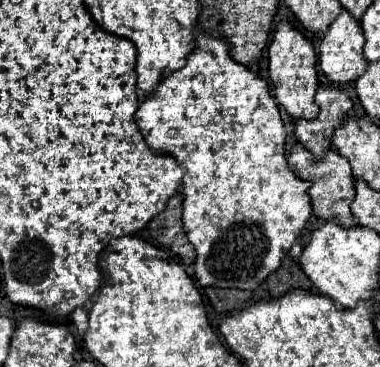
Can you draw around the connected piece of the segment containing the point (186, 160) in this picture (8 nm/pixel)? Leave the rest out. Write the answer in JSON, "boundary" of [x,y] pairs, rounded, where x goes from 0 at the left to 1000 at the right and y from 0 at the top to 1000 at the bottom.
{"boundary":[[[516,79],[516,112],[511,112],[511,134],[505,144],[495,144],[489,155],[489,177],[468,193],[453,193],[447,204],[437,204],[411,237],[400,253],[389,253],[379,264],[379,275],[368,281],[353,324],[389,390],[395,406],[405,411],[437,411],[447,422],[463,428],[468,450],[484,460],[484,488],[479,488],[479,531],[484,531],[484,548],[479,548],[479,608],[484,608],[484,629],[500,651],[500,662],[511,668],[516,678],[516,755],[526,766],[526,777],[558,777],[558,782],[621,782],[621,787],[674,787],[716,738],[726,738],[737,728],[737,711],[747,700],[753,684],[763,684],[768,662],[789,646],[805,602],[816,597],[821,586],[821,559],[816,559],[816,542],[811,542],[811,510],[816,499],[805,499],[800,488],[784,488],[763,455],[758,455],[758,439],[753,439],[753,411],[747,411],[747,390],[753,390],[753,357],[747,357],[747,341],[742,341],[742,324],[737,324],[737,302],[732,302],[732,286],[726,275],[716,270],[711,259],[711,237],[705,226],[663,199],[647,177],[616,166],[605,155],[605,139],[600,139],[605,117],[584,101],[558,101],[547,95],[542,84],[526,84]]]}

